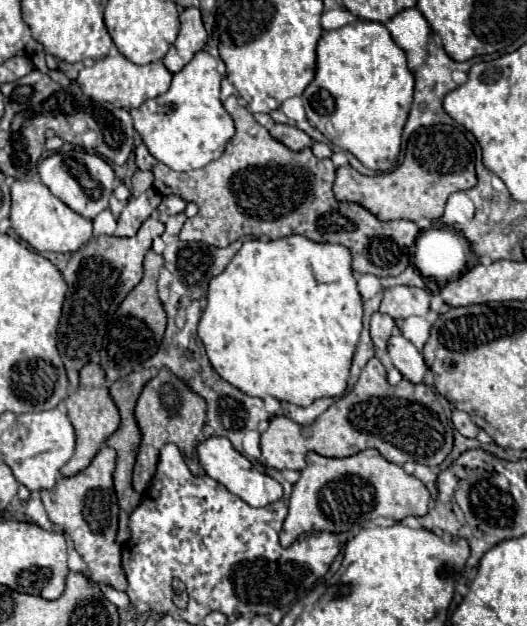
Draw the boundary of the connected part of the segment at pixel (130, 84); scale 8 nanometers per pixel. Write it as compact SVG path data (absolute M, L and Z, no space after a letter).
M122 55L104 57L104 59L96 61L92 67L84 67L76 79L76 83L80 85L80 89L86 97L90 97L98 103L106 101L106 103L110 103L114 107L122 107L122 109L140 107L146 99L166 93L170 87L170 81L172 81L172 75L168 73L168 69L164 69L162 61L148 63L148 65L136 65Z

